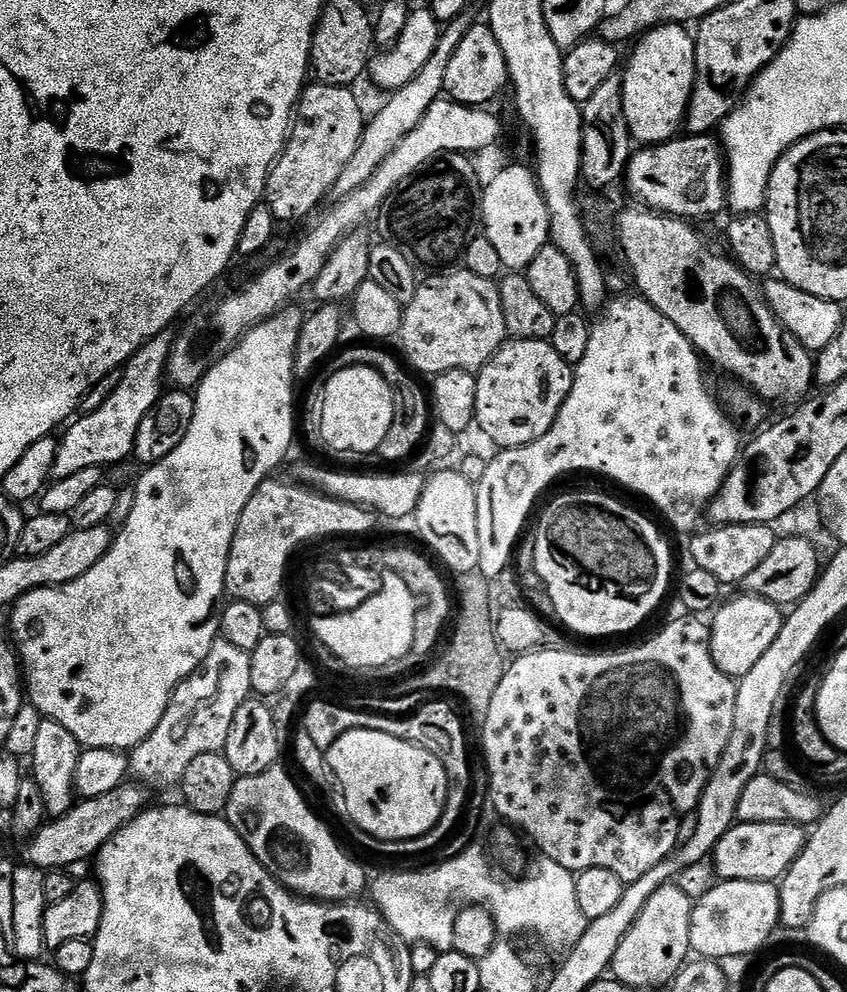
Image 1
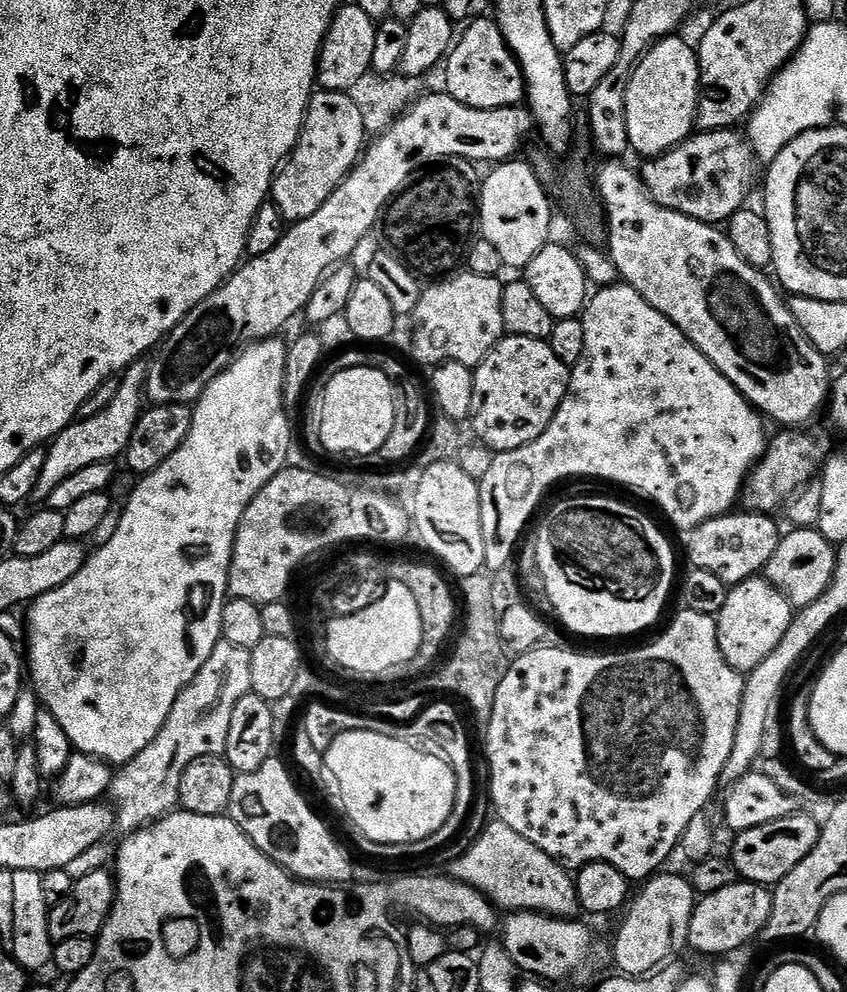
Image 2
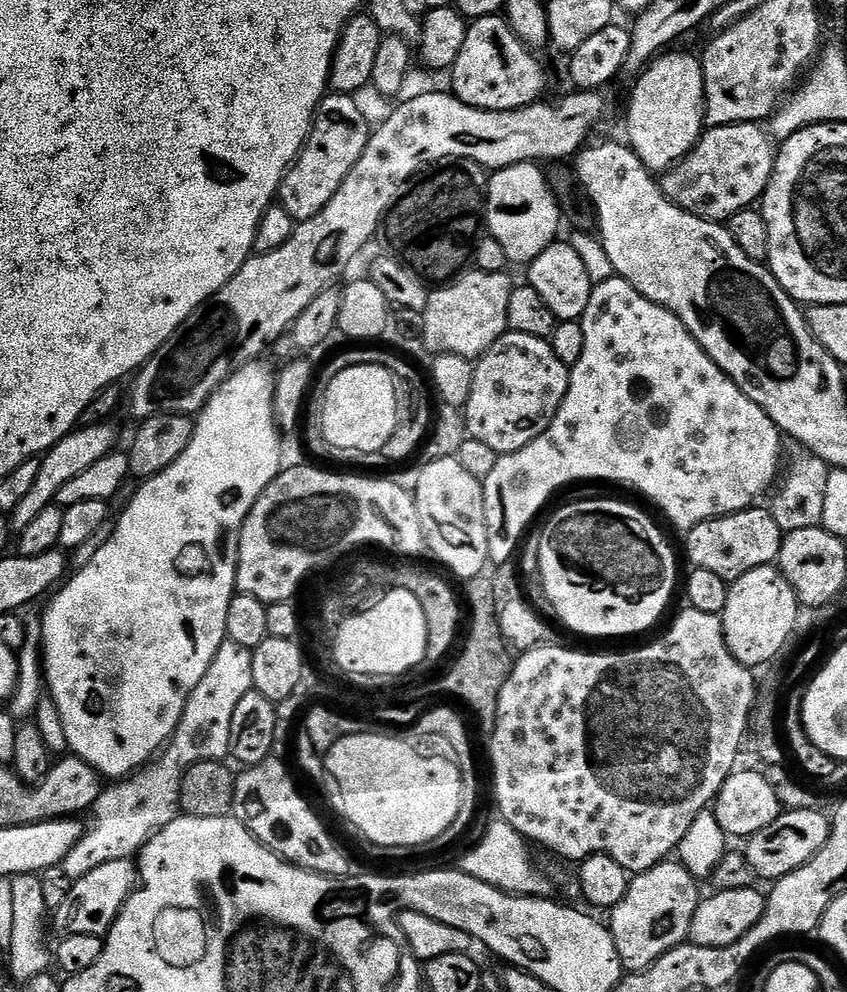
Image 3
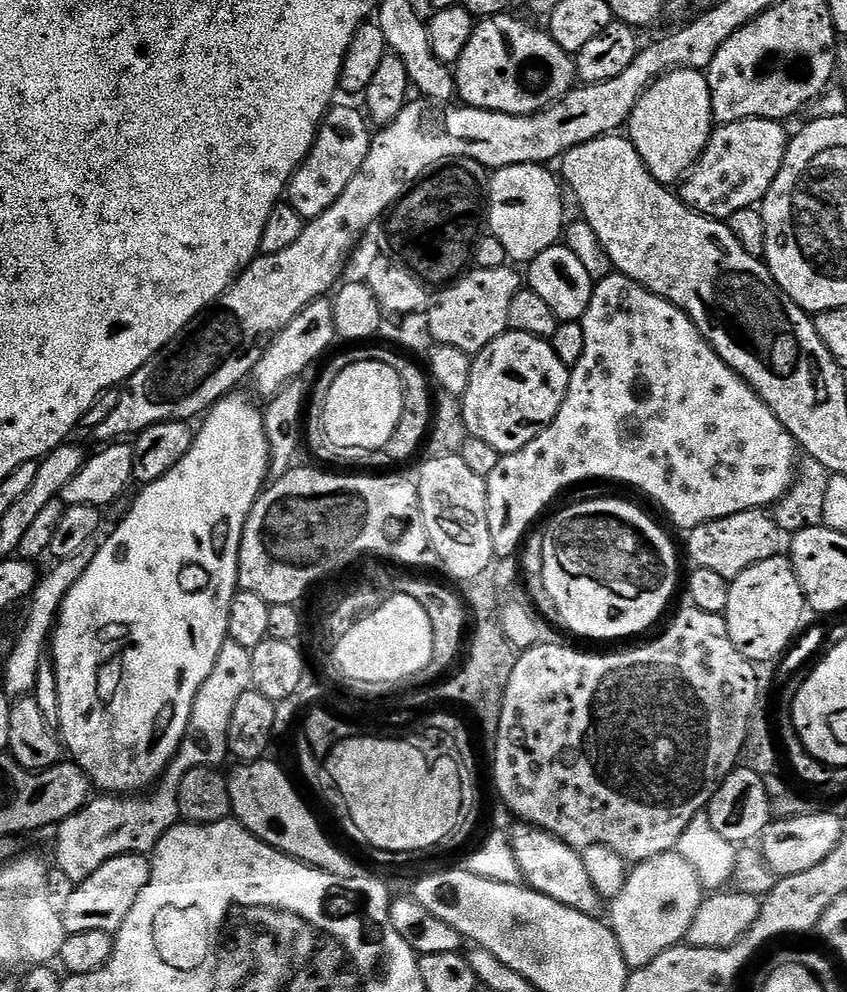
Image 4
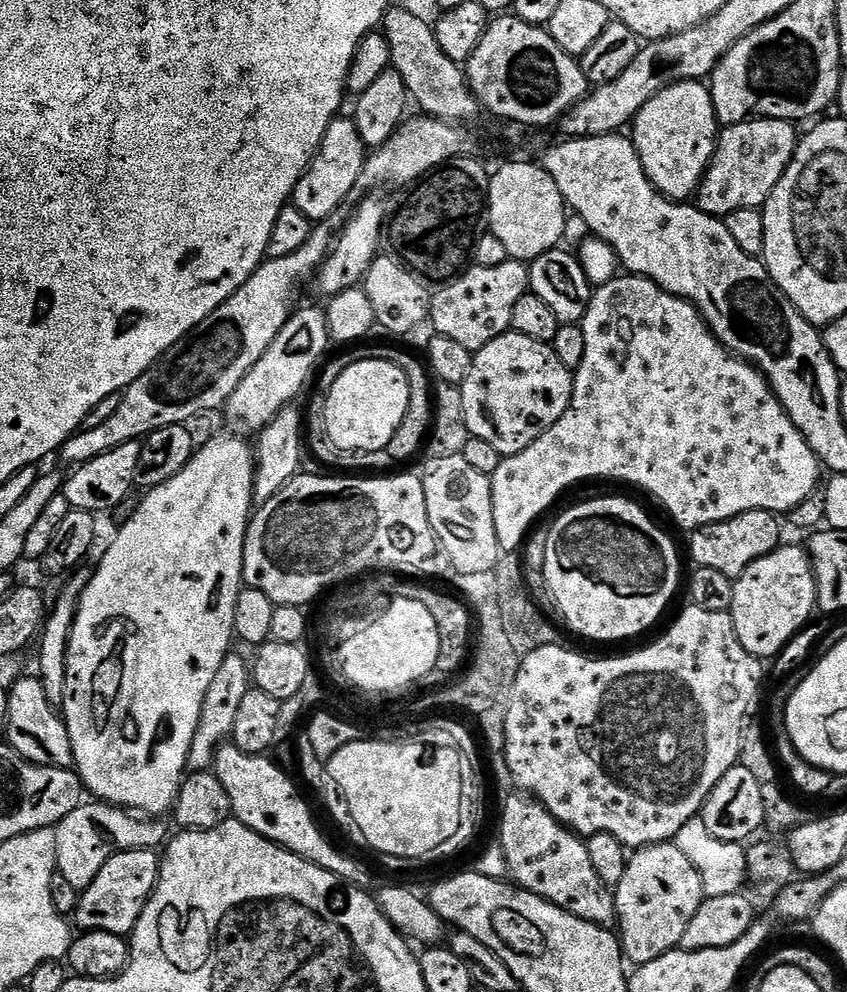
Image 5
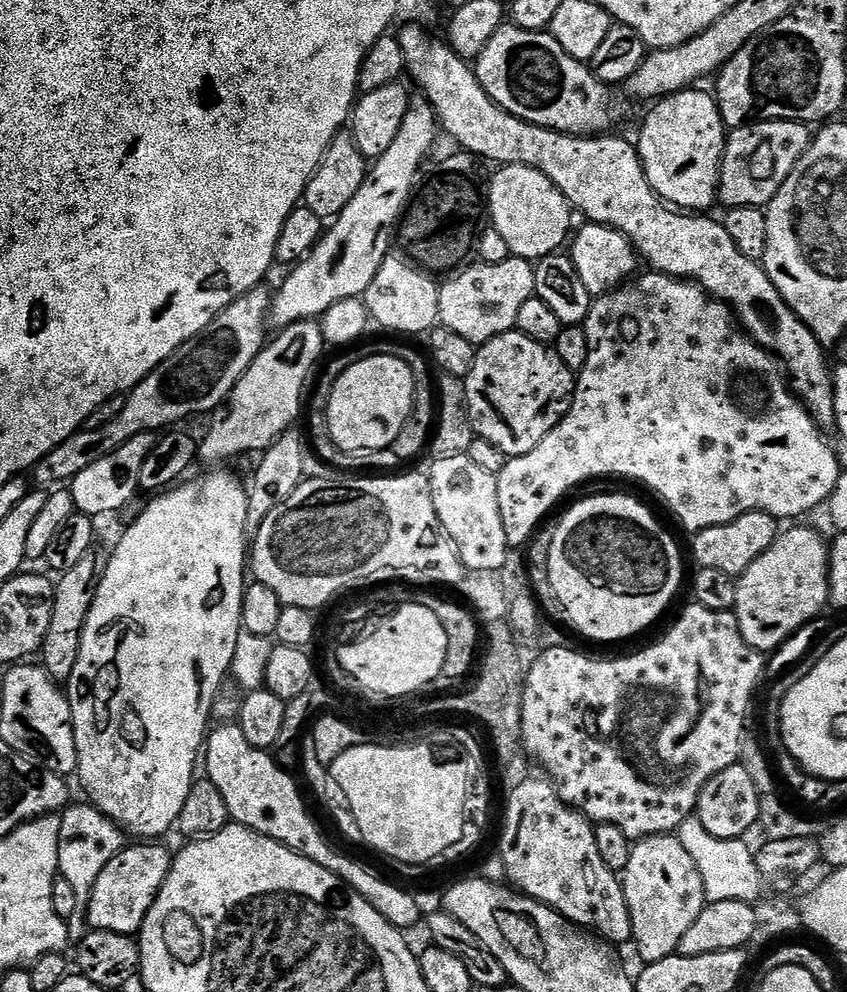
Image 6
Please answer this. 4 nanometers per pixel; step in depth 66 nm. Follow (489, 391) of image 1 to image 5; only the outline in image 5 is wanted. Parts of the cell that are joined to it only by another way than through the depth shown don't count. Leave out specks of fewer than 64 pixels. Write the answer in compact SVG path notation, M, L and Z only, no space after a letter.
M511 330L503 332L494 342L475 352L470 374L459 385L469 437L490 442L501 457L526 450L566 414L573 379L573 369L558 362L551 344L534 342L534 338Z

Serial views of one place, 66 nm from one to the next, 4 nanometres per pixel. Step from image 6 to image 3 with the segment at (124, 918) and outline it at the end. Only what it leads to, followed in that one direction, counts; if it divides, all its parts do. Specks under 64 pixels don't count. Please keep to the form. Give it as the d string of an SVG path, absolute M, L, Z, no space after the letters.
M132 860L106 862L106 866L98 866L98 870L90 870L90 874L77 876L72 881L70 895L66 902L54 910L50 924L57 928L60 936L70 934L94 934L107 936L114 926L122 906L132 897L138 887L138 868Z

